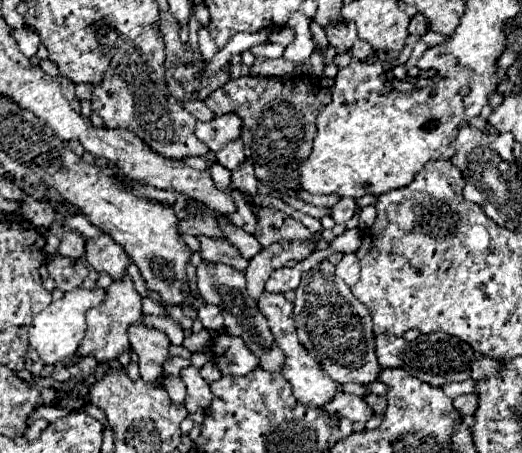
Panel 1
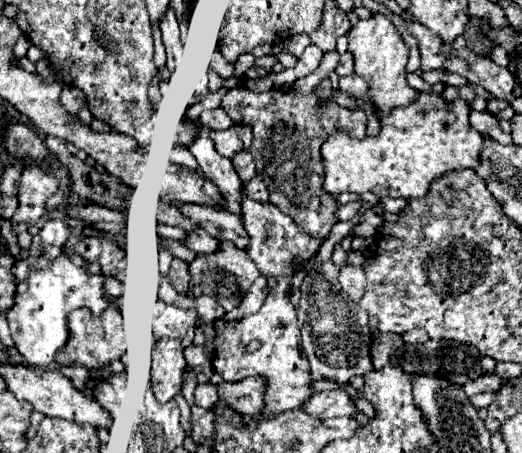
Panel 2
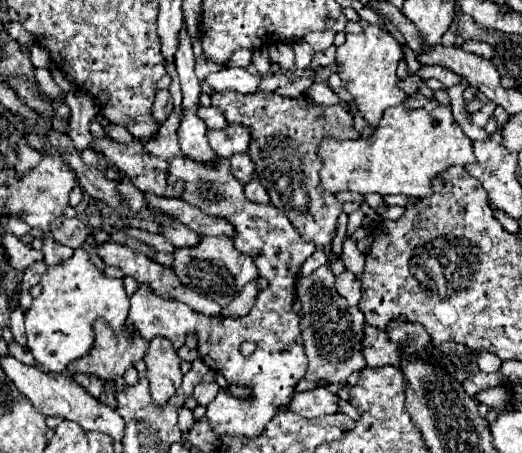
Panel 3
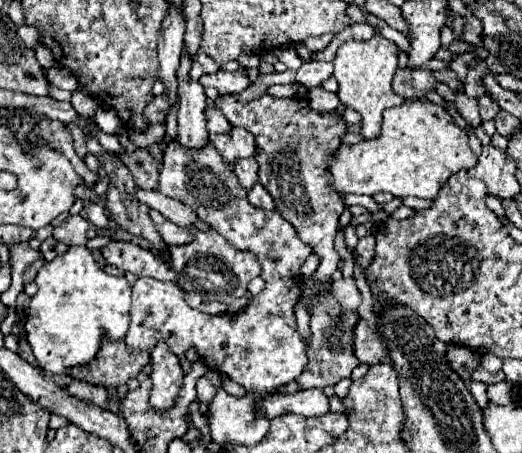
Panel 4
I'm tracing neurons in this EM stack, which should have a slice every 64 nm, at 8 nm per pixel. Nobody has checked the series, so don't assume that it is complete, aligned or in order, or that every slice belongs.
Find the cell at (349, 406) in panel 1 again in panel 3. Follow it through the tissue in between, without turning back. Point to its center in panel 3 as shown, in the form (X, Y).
(318, 403)

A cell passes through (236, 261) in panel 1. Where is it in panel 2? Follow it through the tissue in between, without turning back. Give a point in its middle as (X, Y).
(199, 241)

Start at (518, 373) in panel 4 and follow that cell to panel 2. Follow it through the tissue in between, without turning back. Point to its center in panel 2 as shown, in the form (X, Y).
(510, 371)

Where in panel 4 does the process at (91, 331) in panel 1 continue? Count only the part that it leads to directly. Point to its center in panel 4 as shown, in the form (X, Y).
(116, 365)

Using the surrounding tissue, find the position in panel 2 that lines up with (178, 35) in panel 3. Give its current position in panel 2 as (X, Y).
(166, 31)

